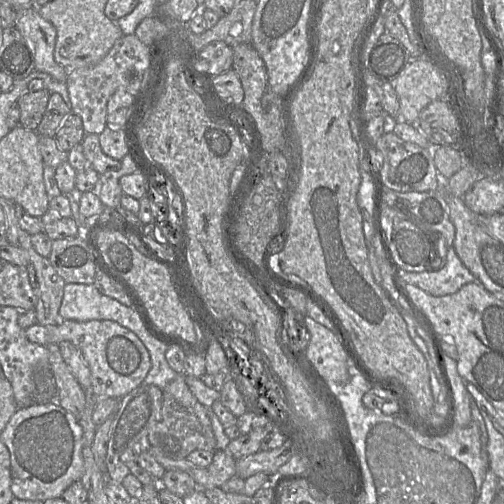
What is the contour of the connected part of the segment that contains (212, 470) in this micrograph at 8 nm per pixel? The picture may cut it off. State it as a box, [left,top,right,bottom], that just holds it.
[147,443,236,489]

